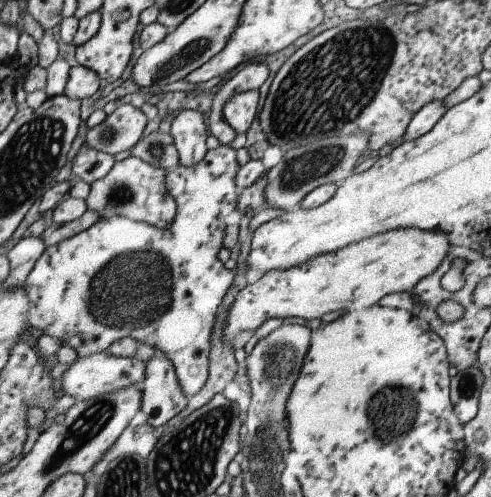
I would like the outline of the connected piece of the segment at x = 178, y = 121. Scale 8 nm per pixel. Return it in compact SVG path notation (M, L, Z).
M179 110L170 124L169 136L177 153L177 164L190 167L199 164L207 149L205 140L208 136L202 114L194 110Z

